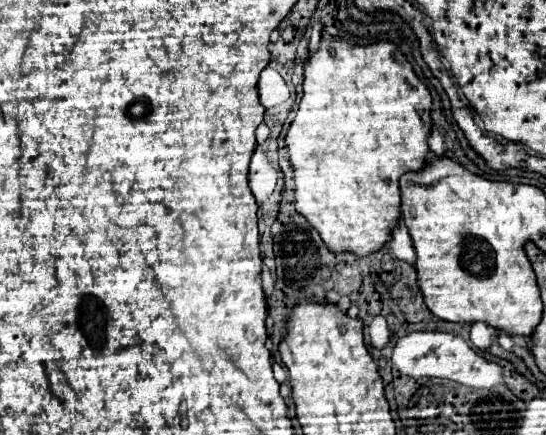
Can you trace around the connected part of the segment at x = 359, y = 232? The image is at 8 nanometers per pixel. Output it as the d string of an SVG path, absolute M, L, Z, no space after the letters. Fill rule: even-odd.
M323 35L319 45L317 45L317 51L309 53L303 69L305 69L303 99L299 103L297 115L295 115L293 123L289 125L289 131L287 131L287 137L285 137L289 161L291 161L291 167L295 171L295 205L297 205L297 211L303 217L307 217L309 225L319 231L321 239L325 241L325 245L333 253L351 251L359 257L369 255L369 253L377 251L379 247L383 247L387 243L389 233L391 233L395 221L399 219L399 213L401 213L401 209L399 209L399 203L401 203L399 201L399 177L405 171L421 169L425 159L427 159L427 151L429 151L427 135L431 131L431 117L429 117L429 113L431 113L431 95L429 95L429 89L419 81L419 77L413 73L411 63L407 61L407 57L401 53L401 49L393 41L375 41L375 43L369 43L369 45L357 45L355 41L349 41L349 39Z

